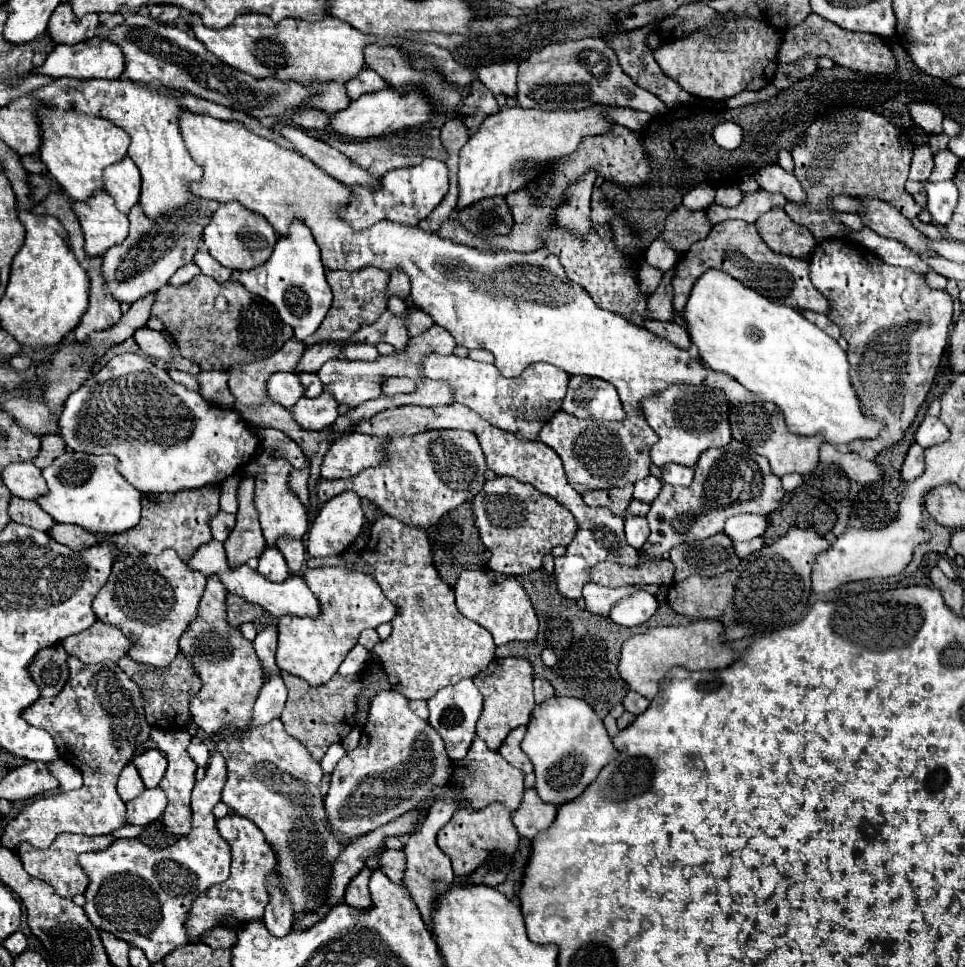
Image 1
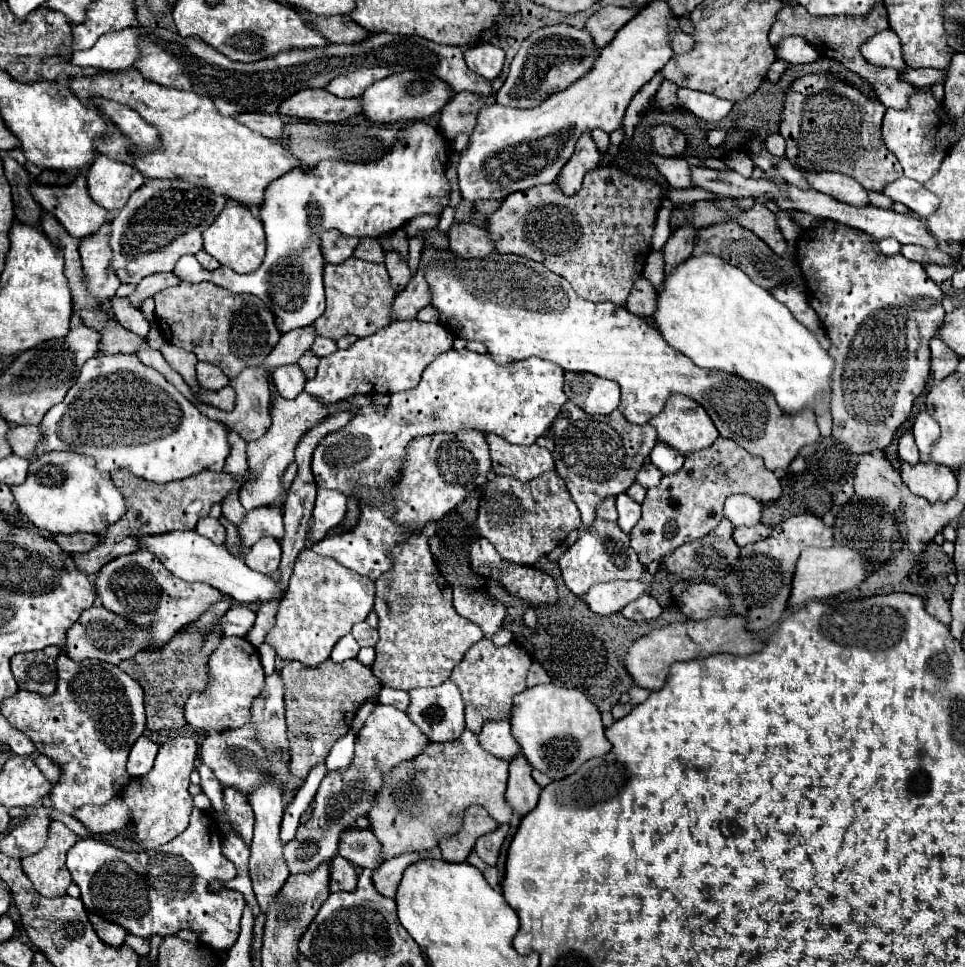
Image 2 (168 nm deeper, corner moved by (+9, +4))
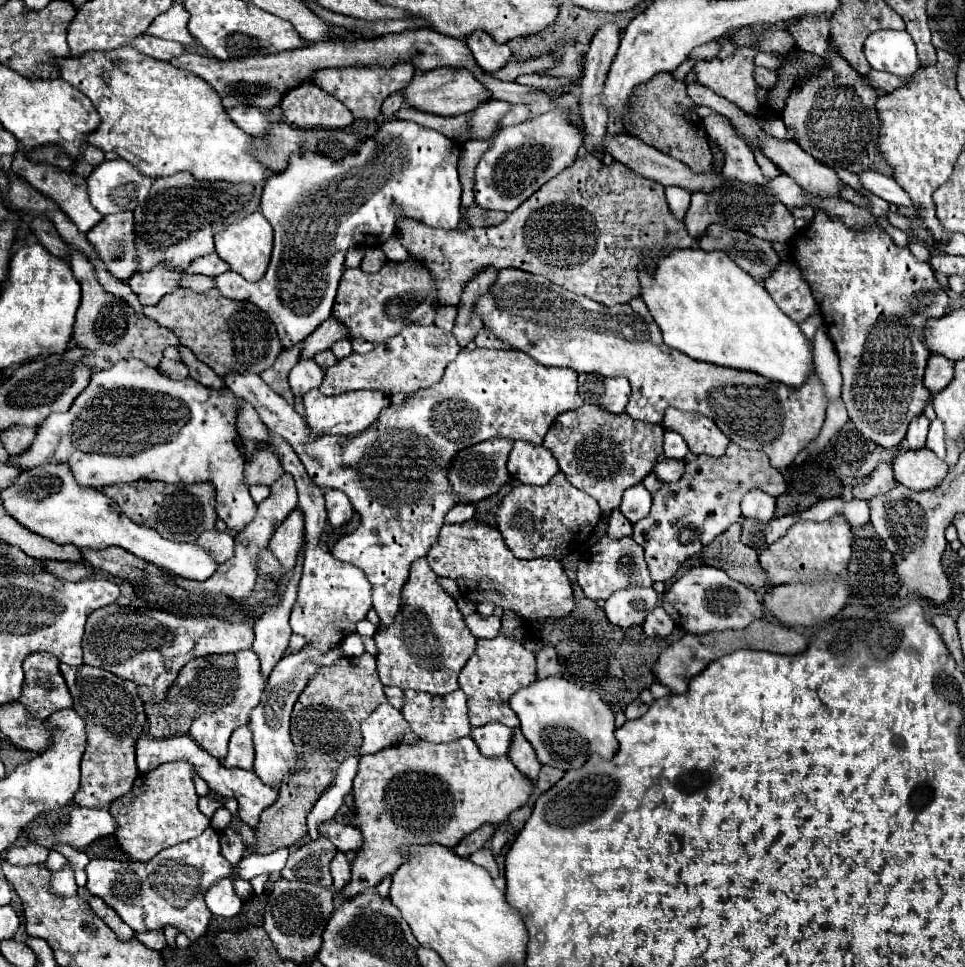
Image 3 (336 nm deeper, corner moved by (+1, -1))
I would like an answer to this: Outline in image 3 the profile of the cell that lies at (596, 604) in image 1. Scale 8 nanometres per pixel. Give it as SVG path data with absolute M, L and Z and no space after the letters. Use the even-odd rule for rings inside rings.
M625 588L617 590L607 602L605 602L605 614L611 624L629 628L629 626L641 626L645 622L645 616L655 610L659 602L659 596L653 588Z

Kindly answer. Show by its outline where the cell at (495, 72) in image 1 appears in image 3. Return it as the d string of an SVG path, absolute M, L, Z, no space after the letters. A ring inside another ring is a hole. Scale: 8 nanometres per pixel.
M475 30L473 34L469 34L465 38L465 44L471 50L475 62L487 72L495 72L503 68L511 56L507 44L497 44L493 36L489 36L489 32L483 30Z

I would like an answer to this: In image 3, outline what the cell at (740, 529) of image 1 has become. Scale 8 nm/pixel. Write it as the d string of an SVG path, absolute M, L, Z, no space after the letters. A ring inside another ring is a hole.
M753 488L751 492L745 494L741 502L741 510L743 510L743 518L755 518L761 522L769 522L775 512L775 498L765 494L759 488Z

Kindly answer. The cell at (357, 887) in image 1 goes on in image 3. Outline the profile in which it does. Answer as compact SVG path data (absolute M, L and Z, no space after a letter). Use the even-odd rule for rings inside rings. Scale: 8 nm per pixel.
M337 852L331 860L331 876L333 876L333 888L339 894L341 888L351 880L351 864L343 852Z

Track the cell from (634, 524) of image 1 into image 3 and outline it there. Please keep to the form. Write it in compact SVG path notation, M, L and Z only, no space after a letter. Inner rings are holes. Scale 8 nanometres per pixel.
M635 484L631 488L627 488L623 492L621 504L619 504L621 514L625 514L625 518L635 524L637 520L645 518L651 510L651 494L643 484Z

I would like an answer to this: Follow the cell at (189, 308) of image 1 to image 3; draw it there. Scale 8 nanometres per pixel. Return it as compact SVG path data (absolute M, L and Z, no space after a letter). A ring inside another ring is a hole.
M179 288L167 294L155 306L145 306L143 314L161 326L173 330L181 340L181 346L193 350L197 360L205 362L213 372L225 376L227 372L255 372L271 368L281 354L281 342L277 338L275 324L269 316L251 302L237 302L221 296L217 288L209 292L193 292Z

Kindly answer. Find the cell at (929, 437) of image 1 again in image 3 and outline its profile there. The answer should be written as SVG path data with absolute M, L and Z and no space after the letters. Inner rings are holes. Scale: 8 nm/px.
M933 420L929 426L929 436L927 436L927 448L933 450L939 458L945 458L945 426L941 420Z

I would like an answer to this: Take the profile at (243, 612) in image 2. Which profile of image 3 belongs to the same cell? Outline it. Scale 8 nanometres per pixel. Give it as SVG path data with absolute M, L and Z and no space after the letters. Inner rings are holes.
M117 602L95 610L87 618L83 636L85 664L103 668L121 680L133 680L137 684L139 698L143 702L163 702L169 686L181 672L181 668L193 658L207 654L229 654L251 648L253 626L251 624L225 624L217 618L179 618L165 614L157 608L133 608Z

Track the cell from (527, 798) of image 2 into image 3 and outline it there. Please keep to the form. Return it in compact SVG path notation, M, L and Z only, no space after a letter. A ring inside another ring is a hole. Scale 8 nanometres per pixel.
M515 728L513 732L513 738L511 738L511 746L509 746L509 758L511 762L527 776L533 780L533 784L537 784L537 776L539 776L539 770L541 770L541 764L531 748L531 744L525 740L525 736L521 734L519 728Z

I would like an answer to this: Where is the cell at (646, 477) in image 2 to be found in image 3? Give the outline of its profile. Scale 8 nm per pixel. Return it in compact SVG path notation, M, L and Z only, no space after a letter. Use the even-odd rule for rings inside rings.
M667 458L667 460L659 462L659 464L653 468L653 472L655 472L657 478L663 480L663 482L677 482L677 480L683 476L683 472L685 472L685 464L687 464L685 460Z

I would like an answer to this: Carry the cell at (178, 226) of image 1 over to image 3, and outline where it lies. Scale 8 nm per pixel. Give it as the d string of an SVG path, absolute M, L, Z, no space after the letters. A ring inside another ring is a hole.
M179 172L167 178L155 178L149 196L135 208L135 232L137 232L137 252L139 252L139 268L147 272L159 262L169 264L169 268L185 268L191 260L215 252L213 236L223 228L223 224L235 224L241 218L247 218L259 210L259 190L253 184L231 184L231 182L199 182L191 172Z

